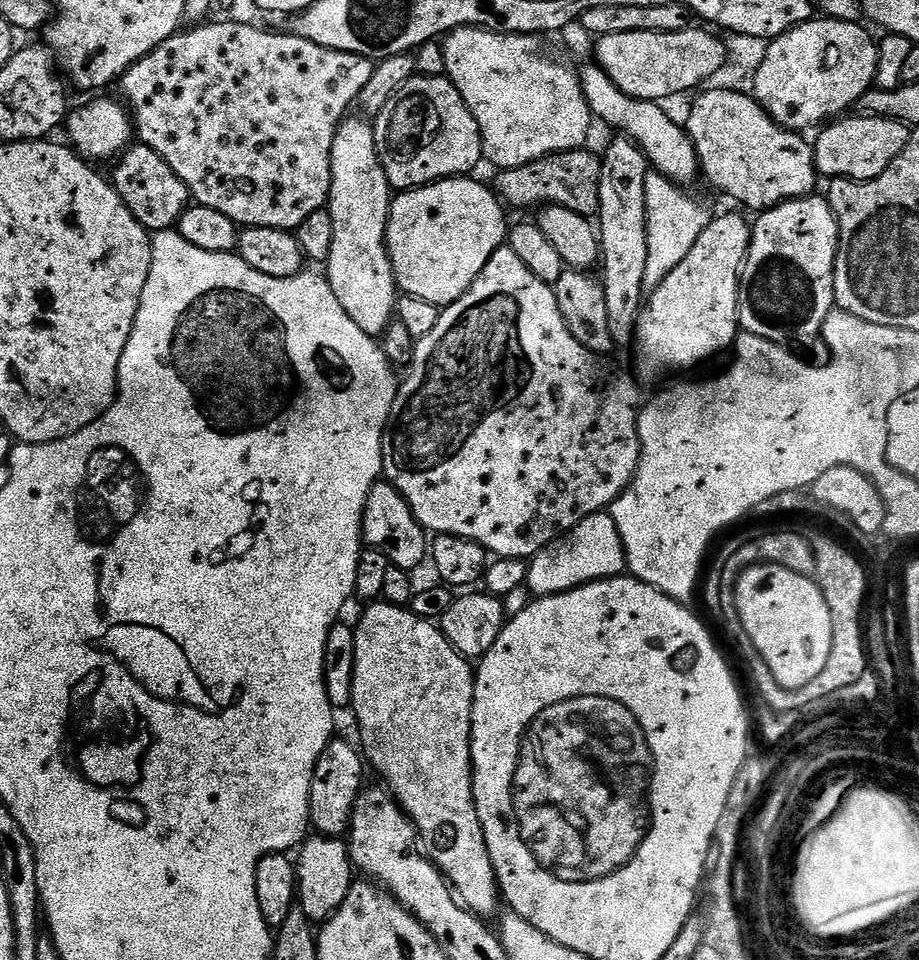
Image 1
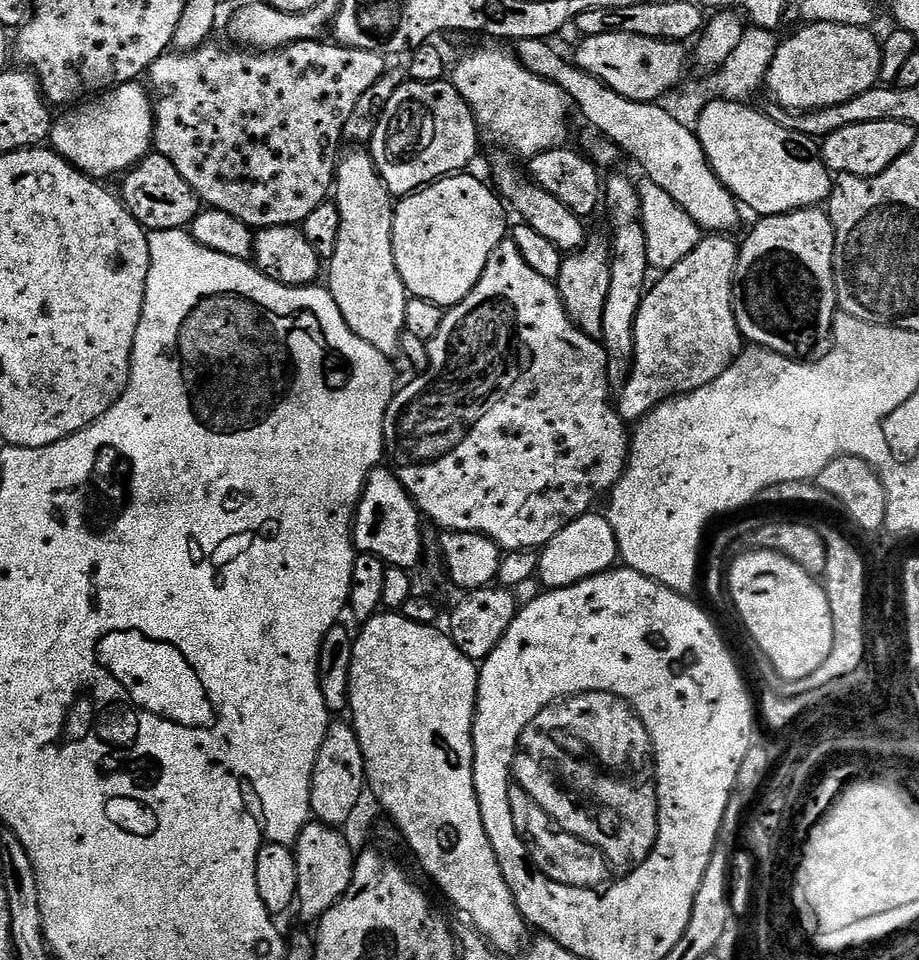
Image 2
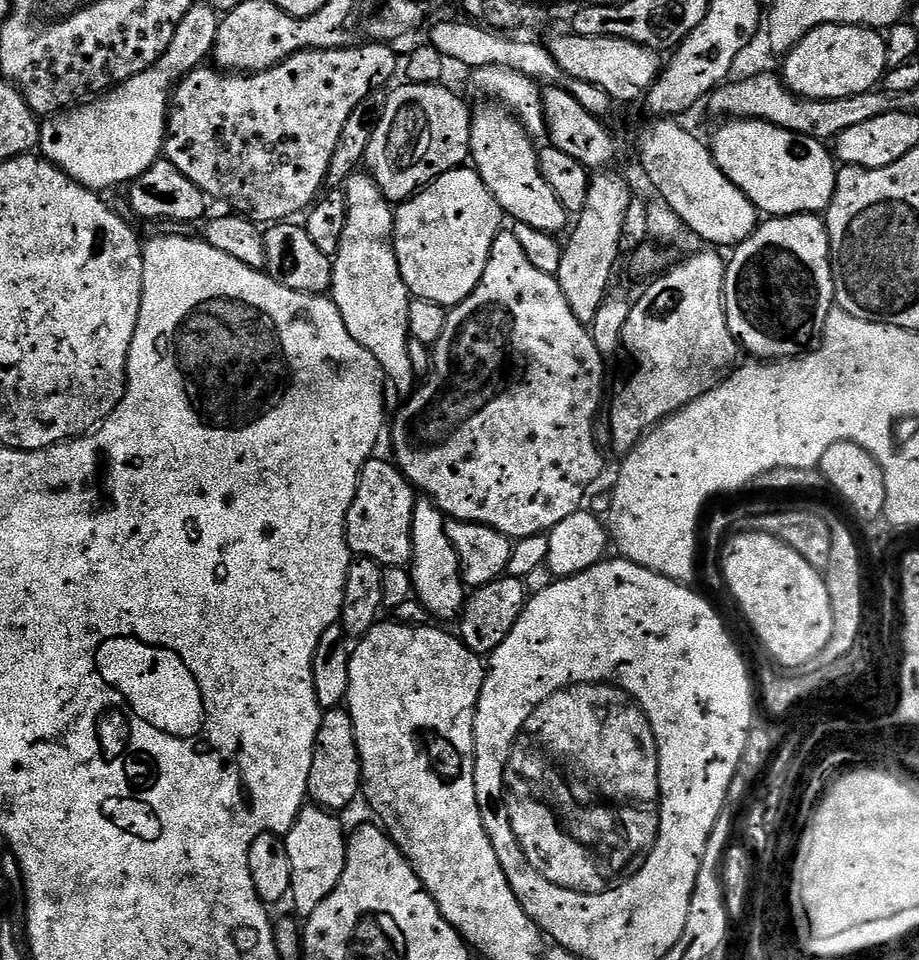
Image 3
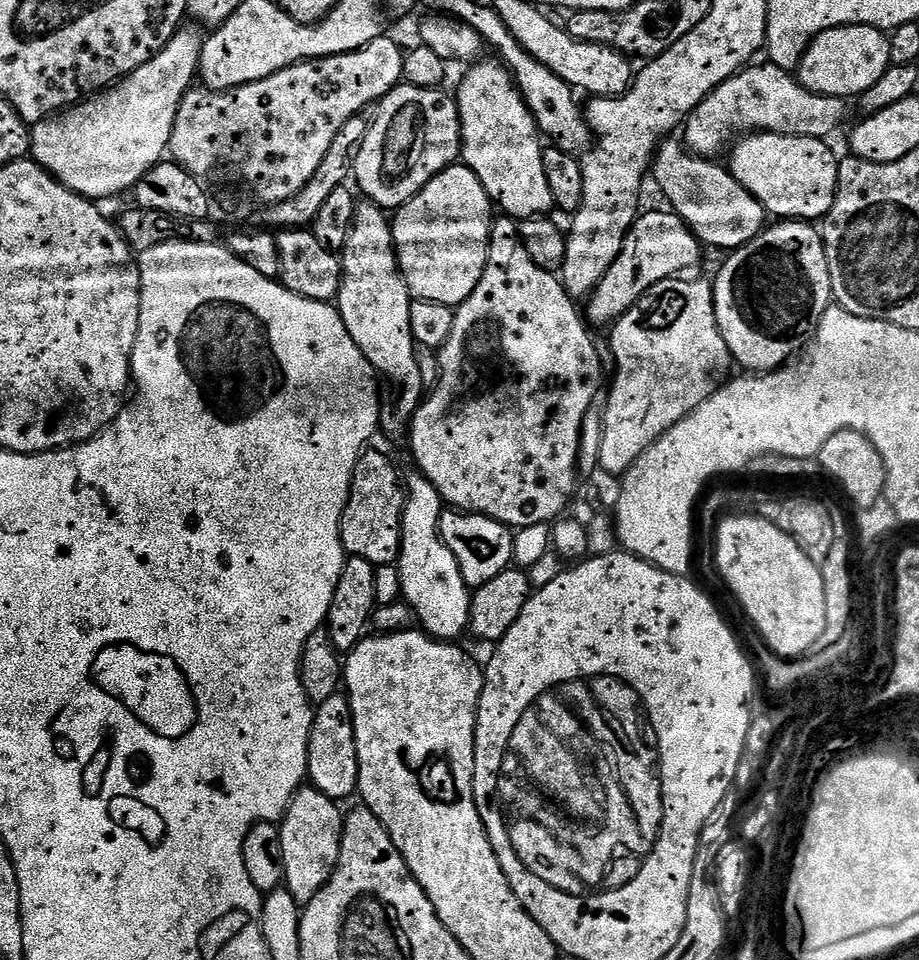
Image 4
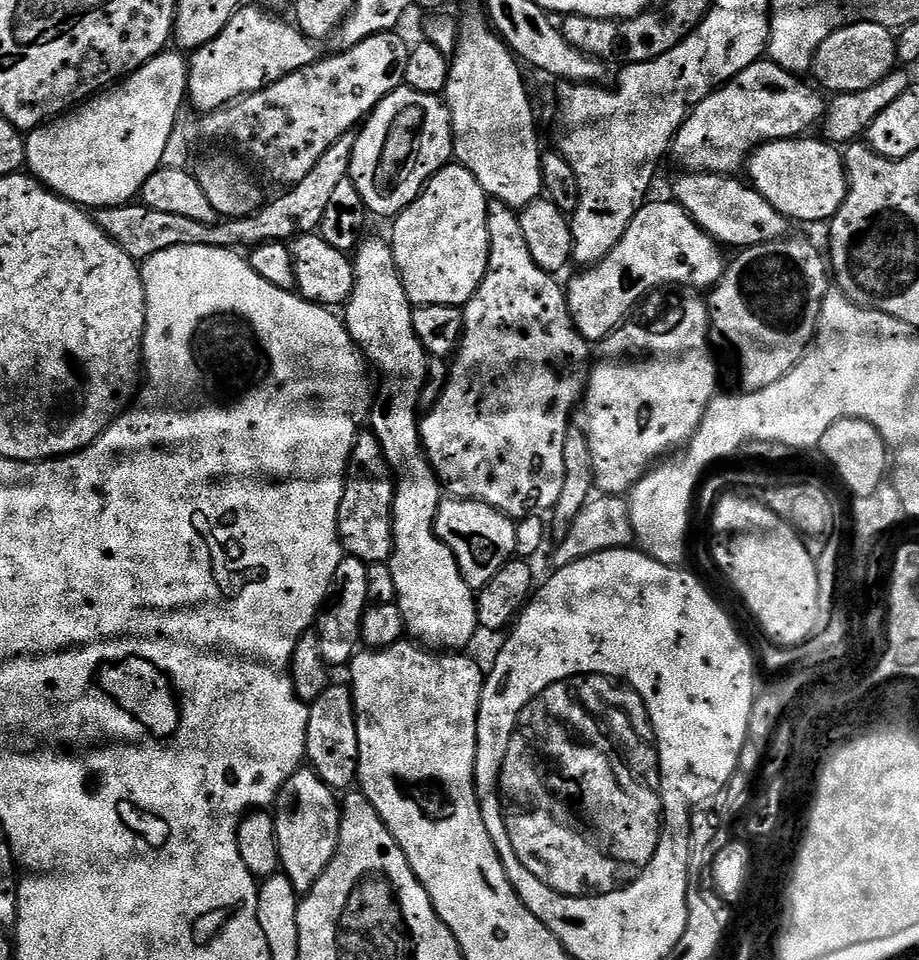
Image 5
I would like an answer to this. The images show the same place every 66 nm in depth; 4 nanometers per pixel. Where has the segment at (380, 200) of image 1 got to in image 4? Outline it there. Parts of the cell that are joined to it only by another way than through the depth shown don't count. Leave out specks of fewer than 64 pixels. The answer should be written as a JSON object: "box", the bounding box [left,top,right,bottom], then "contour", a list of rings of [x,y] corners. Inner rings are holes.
{"box":[338,202,426,436],"contour":[[[371,202],[357,203],[352,229],[342,253],[338,307],[350,338],[354,338],[377,373],[385,381],[389,380],[382,392],[380,428],[392,436],[405,431],[426,392],[416,361],[416,339],[410,330],[412,301],[396,259],[389,213]]]}

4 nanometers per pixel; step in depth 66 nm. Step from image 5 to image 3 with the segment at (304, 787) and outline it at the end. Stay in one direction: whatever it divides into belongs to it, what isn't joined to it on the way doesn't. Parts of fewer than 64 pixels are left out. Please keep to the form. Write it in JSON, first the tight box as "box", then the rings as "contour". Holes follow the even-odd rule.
{"box":[284,802,348,918],"contour":[[[311,802],[305,803],[298,818],[287,829],[284,836],[286,851],[290,853],[290,870],[292,871],[292,890],[290,901],[296,907],[295,915],[307,918],[330,898],[334,886],[342,878],[342,870],[346,870],[346,850],[348,836],[346,828],[340,825],[339,815],[333,814],[327,808],[321,808]]]}

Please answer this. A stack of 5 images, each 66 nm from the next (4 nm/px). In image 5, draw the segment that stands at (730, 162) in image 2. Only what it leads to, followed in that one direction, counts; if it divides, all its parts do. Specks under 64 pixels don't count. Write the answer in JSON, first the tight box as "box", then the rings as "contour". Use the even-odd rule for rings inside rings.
{"box":[747,138,848,221],"contour":[[[793,138],[771,140],[762,144],[748,158],[747,179],[751,187],[774,206],[789,221],[831,221],[836,211],[844,205],[848,193],[848,173],[844,171],[844,158],[839,147],[823,139]]]}

